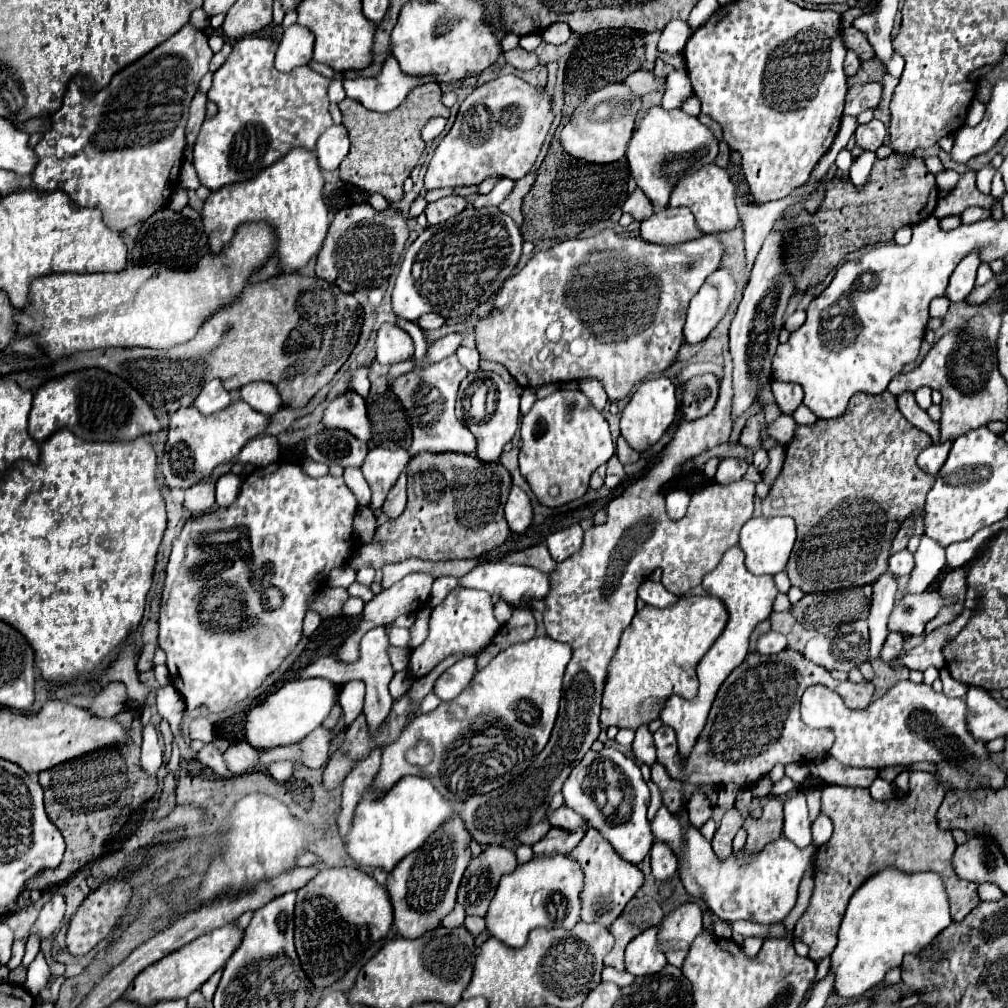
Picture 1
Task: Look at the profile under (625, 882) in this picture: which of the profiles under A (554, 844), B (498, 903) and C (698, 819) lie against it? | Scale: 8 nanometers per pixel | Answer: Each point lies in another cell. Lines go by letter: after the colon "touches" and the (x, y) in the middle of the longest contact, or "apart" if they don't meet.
A: touches (577, 844)
B: touches (583, 882)
C: apart

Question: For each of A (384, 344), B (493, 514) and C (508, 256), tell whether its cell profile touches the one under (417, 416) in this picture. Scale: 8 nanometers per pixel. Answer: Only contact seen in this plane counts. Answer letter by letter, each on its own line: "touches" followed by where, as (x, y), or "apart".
A: touches (409, 335)
B: touches (443, 452)
C: touches (405, 320)

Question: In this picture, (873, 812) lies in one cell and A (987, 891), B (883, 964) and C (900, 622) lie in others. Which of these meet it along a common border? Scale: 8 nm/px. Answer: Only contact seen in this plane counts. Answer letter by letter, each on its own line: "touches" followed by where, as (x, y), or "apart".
A: touches (977, 893)
B: touches (902, 872)
C: apart

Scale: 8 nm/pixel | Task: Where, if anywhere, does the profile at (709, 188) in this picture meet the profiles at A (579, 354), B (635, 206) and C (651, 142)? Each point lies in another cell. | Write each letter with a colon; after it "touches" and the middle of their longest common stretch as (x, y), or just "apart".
A: touches (712, 232)
B: apart
C: touches (686, 175)

